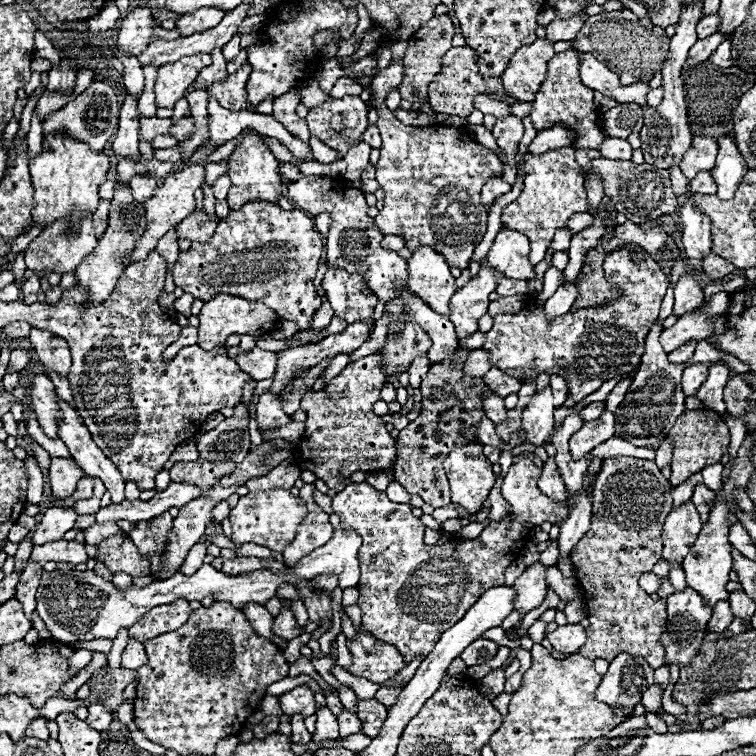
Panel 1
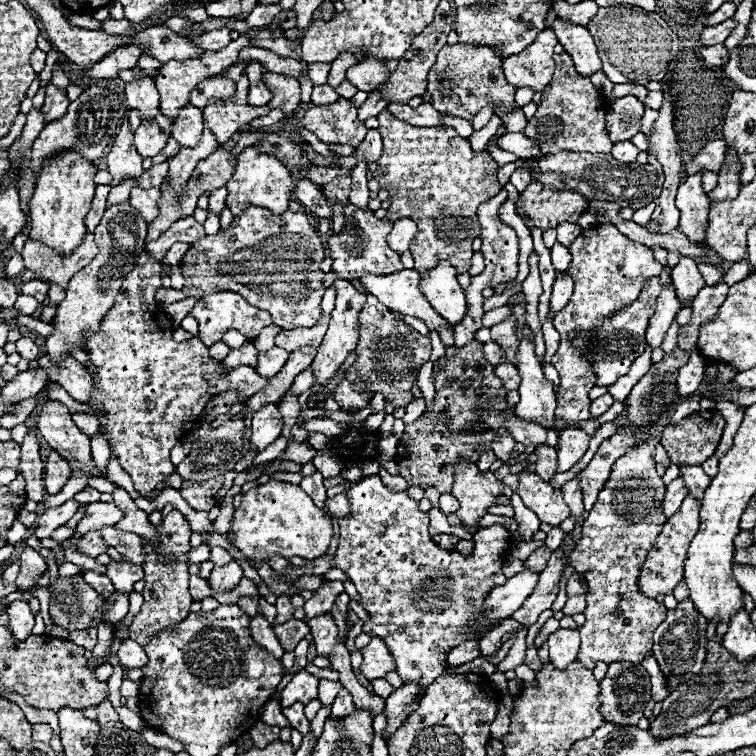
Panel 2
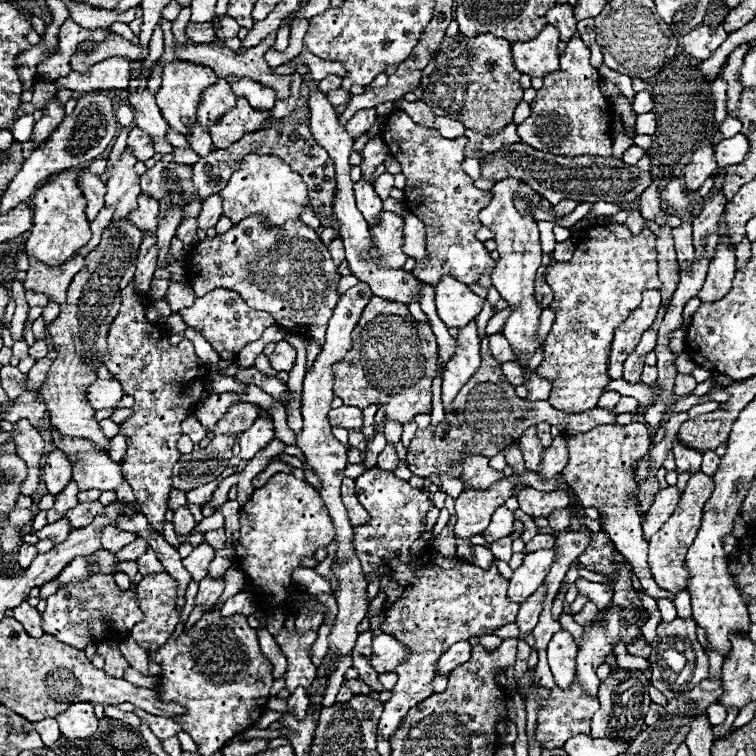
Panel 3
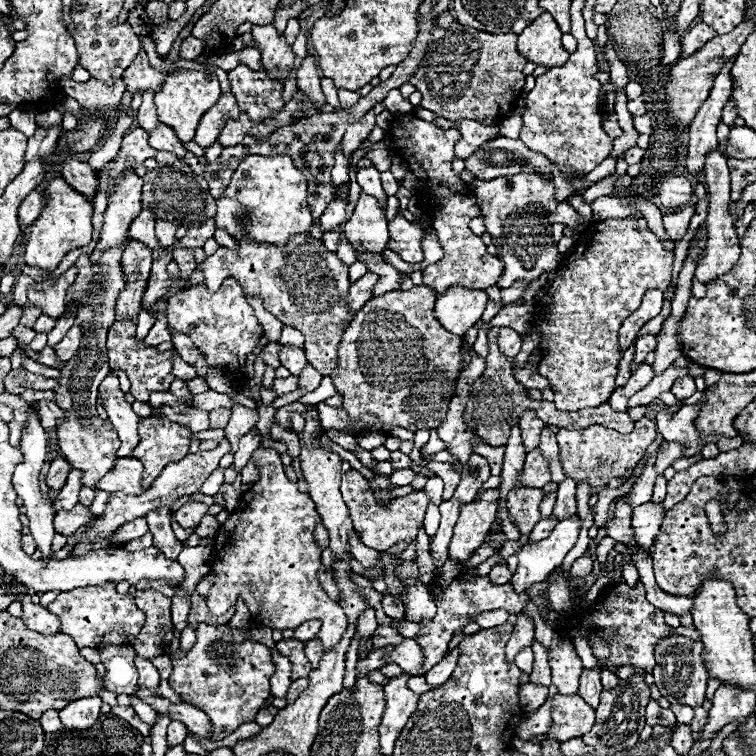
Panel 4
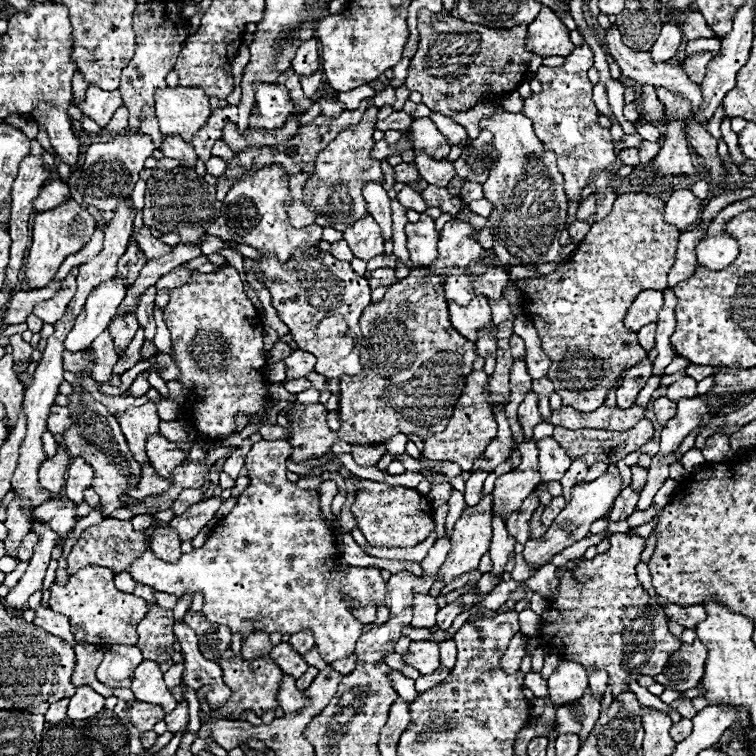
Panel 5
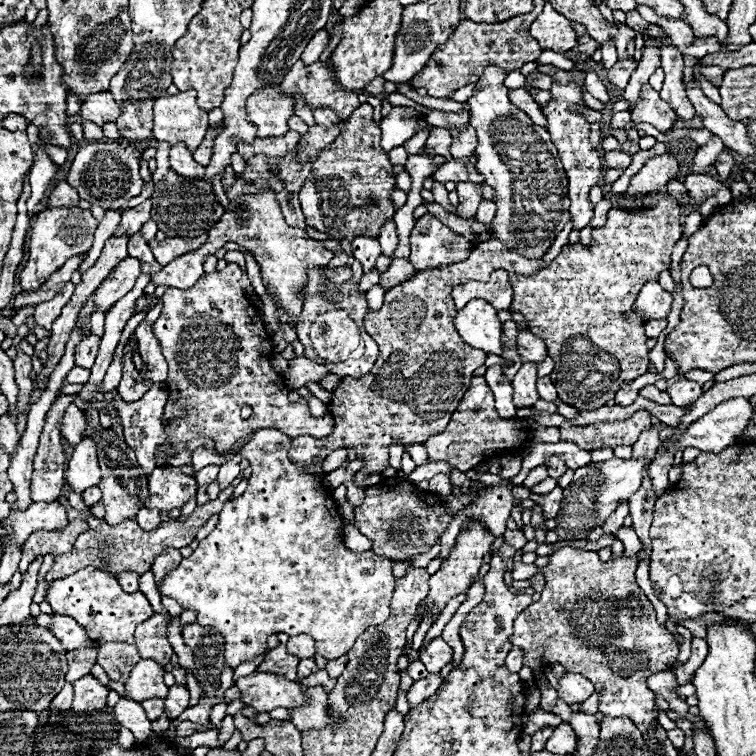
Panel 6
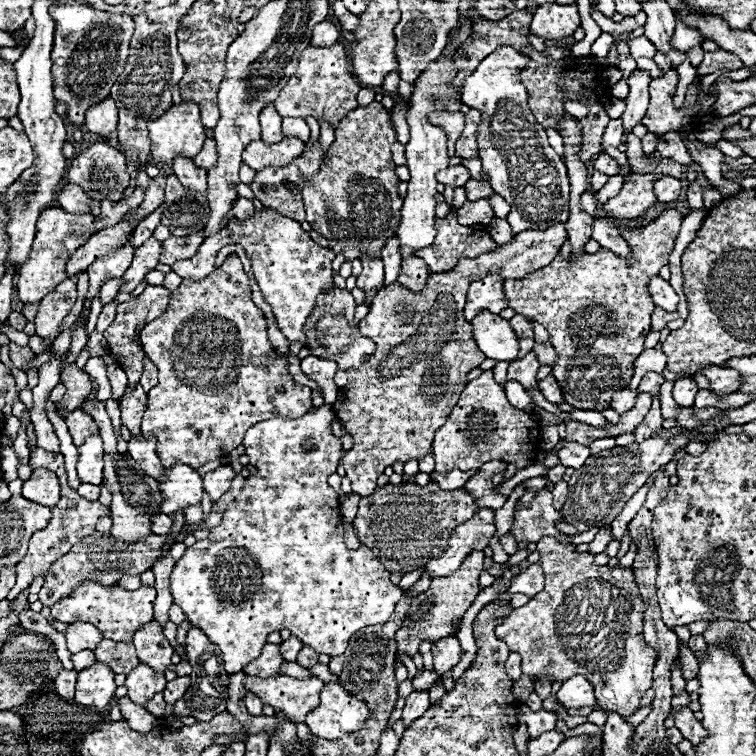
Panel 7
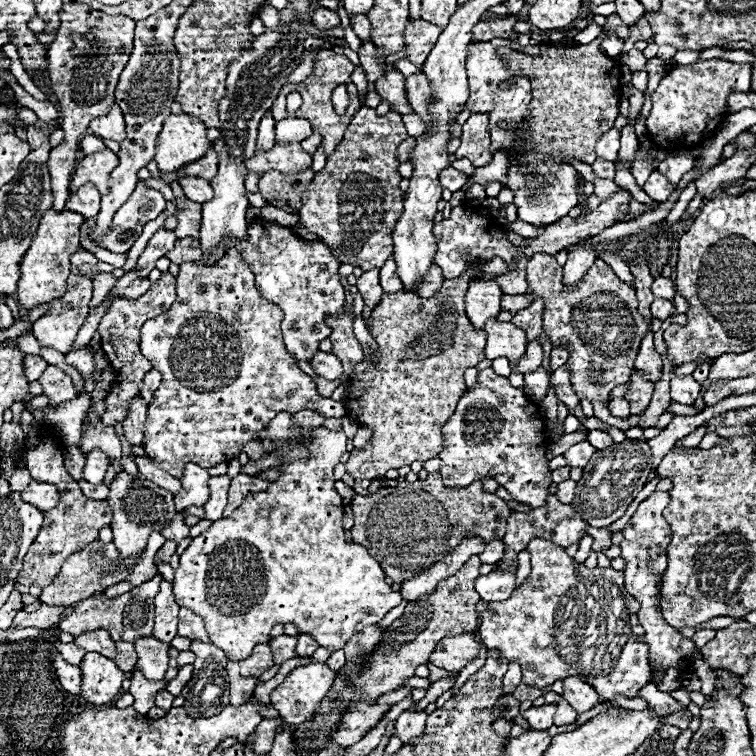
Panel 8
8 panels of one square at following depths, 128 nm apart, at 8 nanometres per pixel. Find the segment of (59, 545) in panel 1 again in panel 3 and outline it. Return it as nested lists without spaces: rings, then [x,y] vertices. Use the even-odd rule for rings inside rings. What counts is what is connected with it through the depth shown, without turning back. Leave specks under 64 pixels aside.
[[[116,526],[112,528],[104,528],[104,532],[100,532],[100,540],[102,540],[102,548],[106,552],[120,552],[126,544],[130,544],[136,538],[134,532],[120,532]]]

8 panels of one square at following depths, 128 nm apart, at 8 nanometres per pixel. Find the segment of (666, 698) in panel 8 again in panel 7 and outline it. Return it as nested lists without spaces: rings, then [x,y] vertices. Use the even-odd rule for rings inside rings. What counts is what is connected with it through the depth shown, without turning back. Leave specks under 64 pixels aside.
[[[684,708],[682,712],[672,712],[674,716],[674,722],[676,722],[676,728],[682,732],[682,736],[686,740],[690,740],[694,746],[700,744],[700,740],[704,738],[704,728],[702,724],[694,718],[694,712]]]

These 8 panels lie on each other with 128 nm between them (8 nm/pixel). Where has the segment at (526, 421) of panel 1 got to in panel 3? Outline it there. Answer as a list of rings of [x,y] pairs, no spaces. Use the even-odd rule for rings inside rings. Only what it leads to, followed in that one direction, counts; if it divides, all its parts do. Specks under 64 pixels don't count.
[[[512,178],[512,180],[498,180],[494,184],[492,192],[494,192],[494,198],[480,212],[480,222],[482,222],[482,226],[490,228],[496,234],[494,240],[496,240],[498,252],[500,252],[500,260],[496,264],[496,272],[492,272],[492,286],[496,286],[500,296],[512,308],[512,312],[510,312],[510,316],[508,316],[508,320],[506,320],[506,324],[502,328],[502,334],[506,336],[506,340],[512,346],[512,350],[516,354],[516,362],[528,372],[526,382],[524,382],[524,386],[528,388],[528,396],[524,400],[548,400],[550,390],[552,390],[552,382],[544,380],[542,376],[536,374],[534,368],[528,366],[528,360],[540,348],[540,342],[536,338],[536,330],[538,330],[538,318],[542,314],[542,308],[532,298],[532,294],[534,294],[534,276],[536,276],[536,270],[540,268],[540,260],[542,260],[538,228],[536,228],[536,222],[532,218],[532,212],[534,212],[536,202],[538,202],[540,196],[528,184],[522,184],[516,178]],[[514,192],[518,192],[530,204],[530,210],[528,210],[526,218],[522,218],[516,212],[514,204],[512,204]],[[530,192],[534,192],[534,196],[530,196]]]

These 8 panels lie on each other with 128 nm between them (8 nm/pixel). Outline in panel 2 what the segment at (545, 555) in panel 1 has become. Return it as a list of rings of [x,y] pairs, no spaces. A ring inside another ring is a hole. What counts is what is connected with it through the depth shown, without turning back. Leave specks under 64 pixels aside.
[[[552,528],[552,530],[548,532],[548,536],[546,536],[544,544],[546,544],[546,548],[550,548],[550,550],[556,550],[556,548],[560,546],[562,538],[564,538],[564,532],[562,532],[560,528]]]

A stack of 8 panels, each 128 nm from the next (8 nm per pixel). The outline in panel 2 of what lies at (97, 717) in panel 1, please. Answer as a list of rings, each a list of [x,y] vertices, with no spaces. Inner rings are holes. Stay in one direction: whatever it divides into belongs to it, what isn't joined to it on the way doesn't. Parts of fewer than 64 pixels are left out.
[[[106,700],[106,702],[102,702],[100,706],[98,706],[98,718],[96,718],[96,722],[98,724],[106,724],[106,722],[116,722],[118,720],[118,714],[116,714],[116,710],[112,708],[112,704]]]

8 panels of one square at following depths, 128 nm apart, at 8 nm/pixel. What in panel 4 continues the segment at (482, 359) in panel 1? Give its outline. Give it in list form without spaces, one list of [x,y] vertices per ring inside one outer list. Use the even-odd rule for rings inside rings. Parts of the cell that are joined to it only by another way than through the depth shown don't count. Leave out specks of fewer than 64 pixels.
[[[502,328],[500,334],[498,334],[498,346],[500,346],[500,352],[508,356],[508,360],[512,360],[516,356],[516,352],[520,352],[520,346],[522,346],[522,338],[518,336],[516,330],[512,328]]]

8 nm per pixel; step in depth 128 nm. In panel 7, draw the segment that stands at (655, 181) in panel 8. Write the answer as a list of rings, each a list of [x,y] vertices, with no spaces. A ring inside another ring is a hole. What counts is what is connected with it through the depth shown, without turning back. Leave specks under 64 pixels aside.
[[[662,178],[662,180],[656,180],[654,182],[654,192],[656,192],[656,198],[660,202],[672,202],[680,196],[680,190],[682,190],[682,184],[678,178]]]

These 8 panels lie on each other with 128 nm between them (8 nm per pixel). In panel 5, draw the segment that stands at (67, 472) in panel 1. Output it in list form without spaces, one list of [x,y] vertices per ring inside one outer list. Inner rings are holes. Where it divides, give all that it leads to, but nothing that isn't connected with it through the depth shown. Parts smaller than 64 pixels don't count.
[[[58,446],[56,456],[44,460],[44,464],[40,466],[40,486],[50,492],[50,494],[58,494],[64,486],[64,476],[70,464],[70,456],[64,452],[62,446]]]

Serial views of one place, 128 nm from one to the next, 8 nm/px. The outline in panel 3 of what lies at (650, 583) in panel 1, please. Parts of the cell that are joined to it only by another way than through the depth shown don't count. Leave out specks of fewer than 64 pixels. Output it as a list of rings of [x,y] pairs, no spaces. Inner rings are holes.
[[[698,472],[696,476],[692,476],[682,492],[682,500],[676,508],[676,512],[670,516],[670,520],[660,528],[660,532],[656,532],[650,540],[648,540],[648,564],[650,564],[650,572],[656,580],[656,584],[672,594],[678,594],[680,590],[688,588],[688,572],[684,568],[684,560],[686,560],[686,552],[690,548],[690,544],[696,538],[696,532],[700,528],[700,520],[702,520],[702,508],[704,502],[710,498],[710,476]]]

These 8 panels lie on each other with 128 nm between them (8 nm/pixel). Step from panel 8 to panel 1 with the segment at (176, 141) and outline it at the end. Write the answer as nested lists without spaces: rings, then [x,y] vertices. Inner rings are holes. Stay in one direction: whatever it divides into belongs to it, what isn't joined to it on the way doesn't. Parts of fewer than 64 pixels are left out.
[[[184,56],[178,62],[164,64],[156,76],[156,106],[174,108],[174,104],[184,98],[184,92],[198,76],[200,68],[210,64],[210,56]]]

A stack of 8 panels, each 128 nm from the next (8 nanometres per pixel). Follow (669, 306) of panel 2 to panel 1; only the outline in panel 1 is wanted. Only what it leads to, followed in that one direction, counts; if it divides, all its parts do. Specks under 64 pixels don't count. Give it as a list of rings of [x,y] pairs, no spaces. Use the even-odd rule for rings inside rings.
[[[660,320],[654,322],[652,330],[646,336],[646,352],[642,354],[642,362],[638,372],[632,378],[632,384],[628,386],[628,392],[622,400],[622,404],[614,410],[616,424],[614,424],[614,436],[632,442],[634,446],[646,448],[646,446],[660,446],[664,438],[668,436],[668,428],[676,422],[676,418],[684,412],[684,392],[680,388],[680,376],[686,364],[672,364],[666,358],[666,352],[662,350],[658,338],[662,332]]]

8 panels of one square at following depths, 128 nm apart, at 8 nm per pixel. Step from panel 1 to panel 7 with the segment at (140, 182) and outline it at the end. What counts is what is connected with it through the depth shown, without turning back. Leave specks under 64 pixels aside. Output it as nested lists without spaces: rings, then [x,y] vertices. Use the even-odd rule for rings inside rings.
[[[239,198],[235,206],[229,212],[229,218],[238,218],[246,220],[255,212],[255,207],[252,201],[246,198]],[[196,234],[196,236],[184,236],[184,238],[176,238],[170,236],[166,238],[164,244],[164,252],[160,254],[160,264],[168,264],[172,266],[176,260],[182,258],[190,258],[198,252],[198,246],[204,242],[204,234]]]

